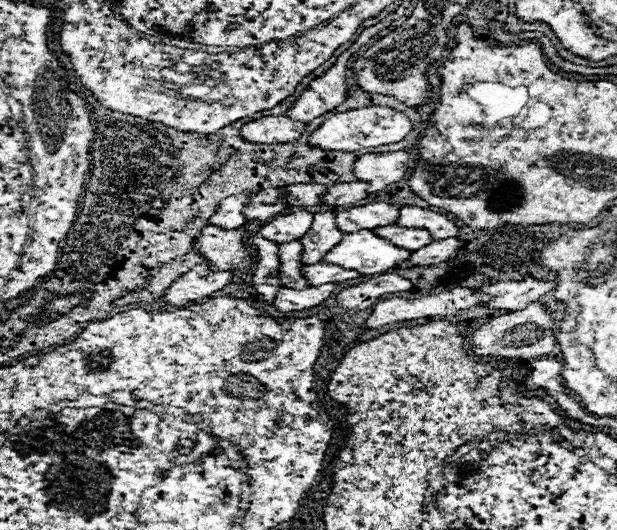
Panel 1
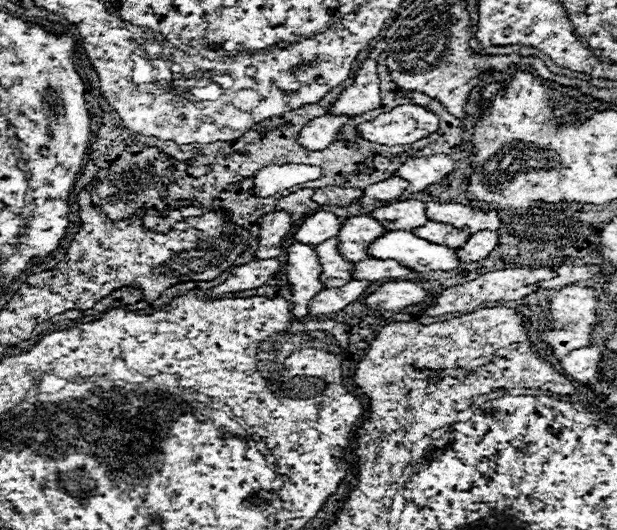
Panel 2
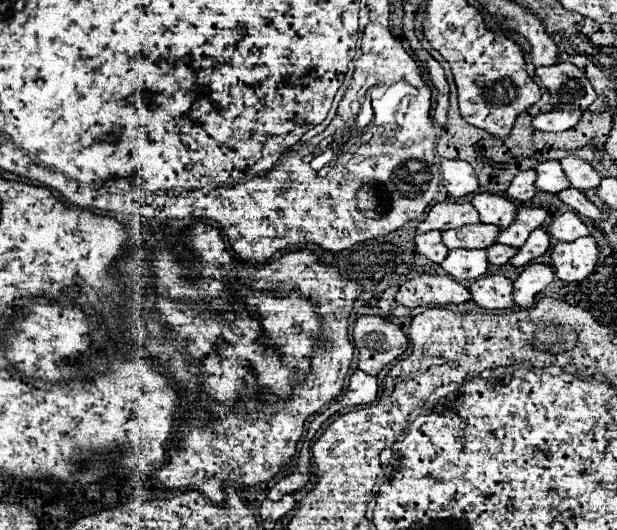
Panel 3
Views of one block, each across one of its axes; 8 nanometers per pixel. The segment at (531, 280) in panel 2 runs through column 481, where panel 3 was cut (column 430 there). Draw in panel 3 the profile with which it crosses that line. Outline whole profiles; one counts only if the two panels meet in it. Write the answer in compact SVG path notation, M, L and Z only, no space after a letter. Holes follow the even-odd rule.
M420 276L408 280L400 286L396 302L406 308L426 306L426 304L462 304L468 302L468 288L448 276Z

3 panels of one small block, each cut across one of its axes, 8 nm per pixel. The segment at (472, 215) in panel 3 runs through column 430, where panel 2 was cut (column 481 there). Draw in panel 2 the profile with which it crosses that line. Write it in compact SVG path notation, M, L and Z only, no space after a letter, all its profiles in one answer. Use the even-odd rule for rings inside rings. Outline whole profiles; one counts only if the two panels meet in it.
M426 202L426 214L428 220L444 220L444 224L464 228L468 234L476 234L480 230L498 230L502 226L496 210L472 208L458 202Z

